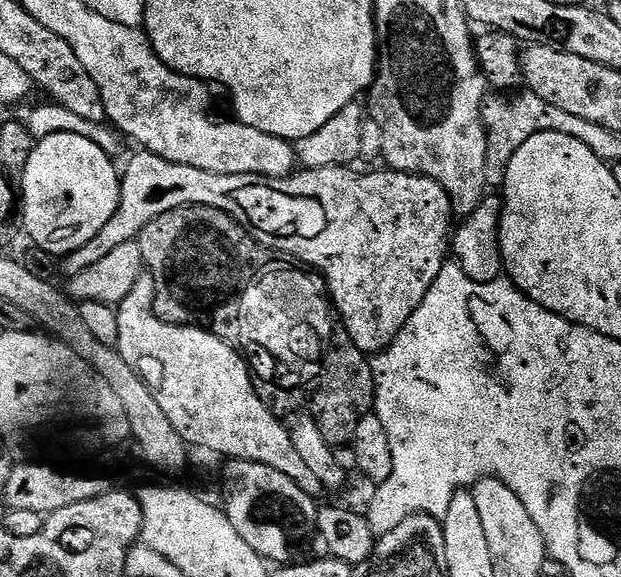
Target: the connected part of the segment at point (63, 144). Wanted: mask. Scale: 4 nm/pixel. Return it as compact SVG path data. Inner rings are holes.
M70 133L47 135L47 139L34 144L19 188L23 202L21 206L23 229L27 237L29 233L36 248L52 255L73 253L76 249L82 249L84 245L91 243L91 239L95 239L103 231L103 227L107 227L121 202L121 173L113 165L116 165L114 158L107 156L99 147L95 147L91 139L83 139L83 135Z

